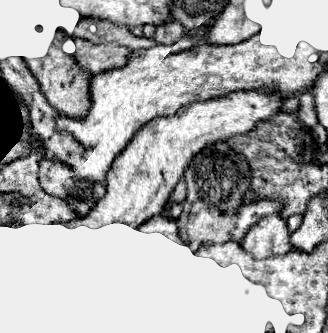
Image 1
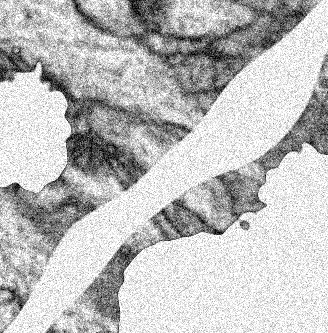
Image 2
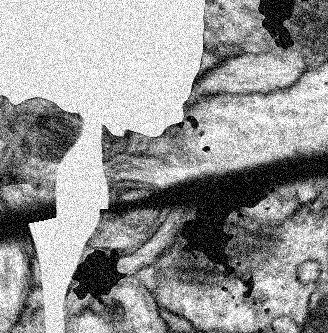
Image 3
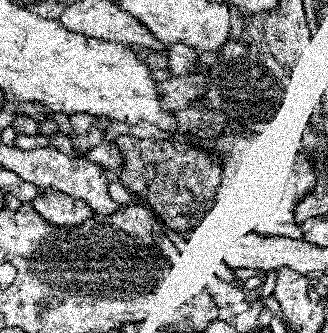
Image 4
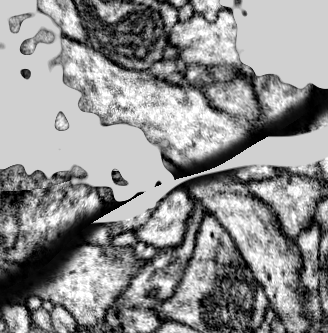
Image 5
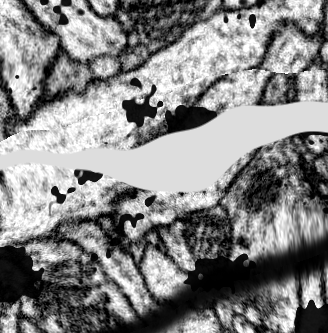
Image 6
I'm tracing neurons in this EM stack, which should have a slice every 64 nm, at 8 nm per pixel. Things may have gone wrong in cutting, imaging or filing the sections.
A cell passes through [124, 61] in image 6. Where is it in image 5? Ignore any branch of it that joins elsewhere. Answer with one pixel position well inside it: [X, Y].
[165, 69]

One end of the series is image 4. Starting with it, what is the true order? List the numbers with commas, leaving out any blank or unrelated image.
4, 3, 2, 1, 5, 6

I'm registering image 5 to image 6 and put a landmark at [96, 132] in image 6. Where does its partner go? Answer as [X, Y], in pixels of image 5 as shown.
[184, 131]

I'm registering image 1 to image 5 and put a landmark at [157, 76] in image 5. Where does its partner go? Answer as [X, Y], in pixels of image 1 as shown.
[171, 34]

